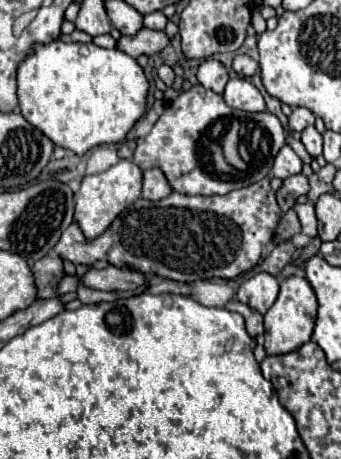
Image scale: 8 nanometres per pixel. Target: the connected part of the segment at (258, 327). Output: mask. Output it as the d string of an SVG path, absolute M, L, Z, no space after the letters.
M229 301L229 303L225 305L225 309L229 309L229 311L235 311L235 313L241 313L241 315L243 315L245 325L247 325L247 333L249 333L252 338L256 338L264 334L265 329L263 315L259 313L259 311L251 309L251 307L247 307L247 305L239 303L239 301Z

